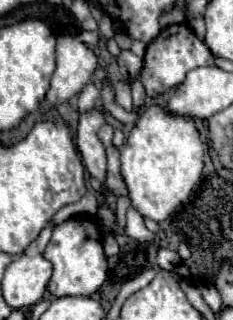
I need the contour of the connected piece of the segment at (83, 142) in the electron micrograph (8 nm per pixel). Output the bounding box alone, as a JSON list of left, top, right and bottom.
[76,109,106,179]

